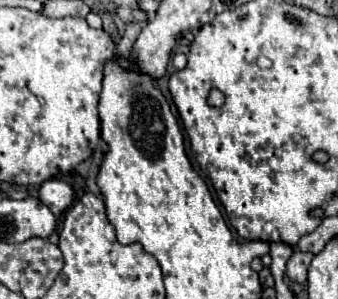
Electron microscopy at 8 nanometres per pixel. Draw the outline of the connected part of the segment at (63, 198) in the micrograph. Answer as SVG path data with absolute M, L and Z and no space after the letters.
M58 178L46 180L38 190L38 196L52 210L54 216L62 216L68 210L68 206L72 204L72 194L72 188Z

